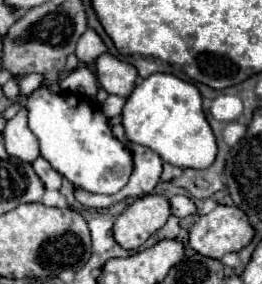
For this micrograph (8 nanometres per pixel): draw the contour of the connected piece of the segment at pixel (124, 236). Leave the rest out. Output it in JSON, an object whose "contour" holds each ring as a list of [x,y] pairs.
{"contour":[[[147,194],[123,210],[113,226],[115,242],[125,250],[137,250],[169,218],[171,206],[165,196]]]}

